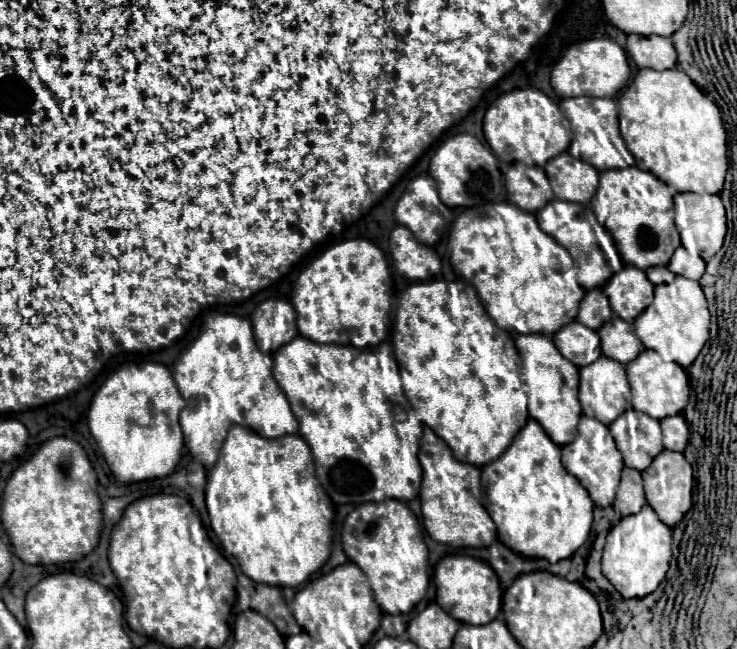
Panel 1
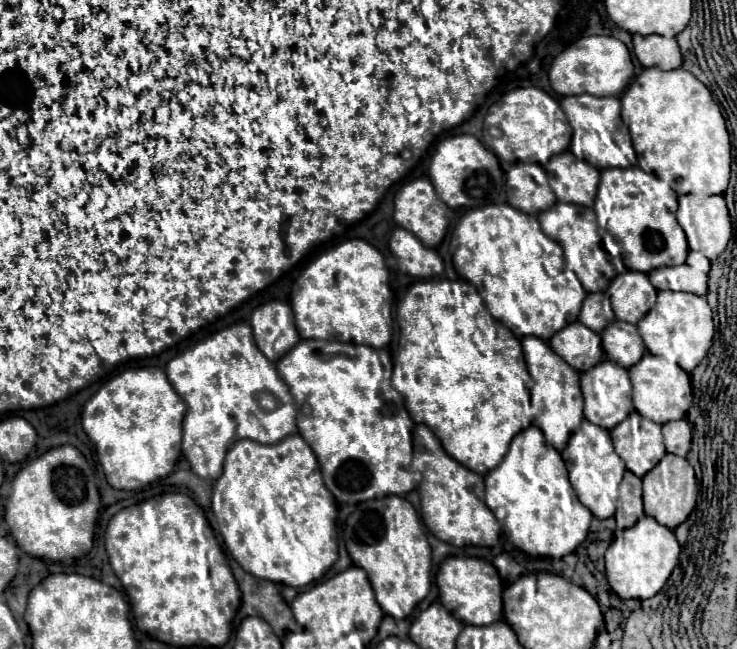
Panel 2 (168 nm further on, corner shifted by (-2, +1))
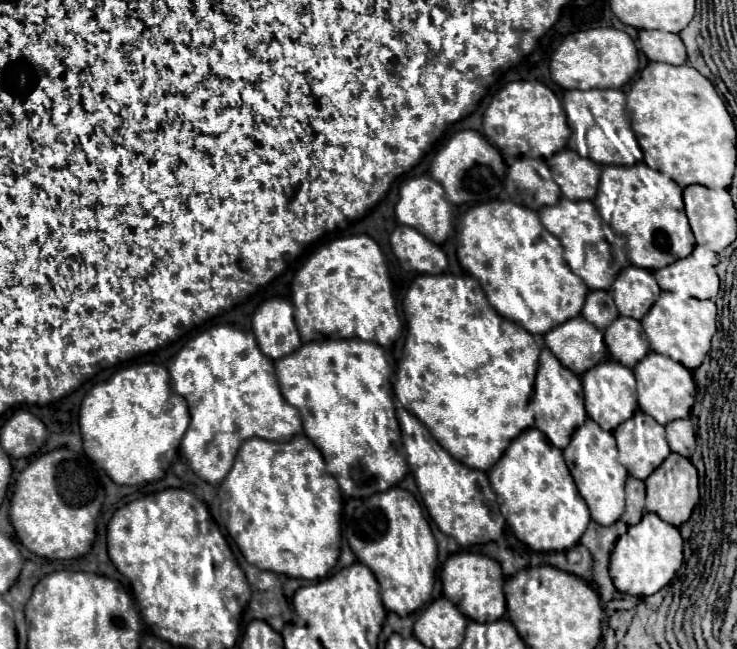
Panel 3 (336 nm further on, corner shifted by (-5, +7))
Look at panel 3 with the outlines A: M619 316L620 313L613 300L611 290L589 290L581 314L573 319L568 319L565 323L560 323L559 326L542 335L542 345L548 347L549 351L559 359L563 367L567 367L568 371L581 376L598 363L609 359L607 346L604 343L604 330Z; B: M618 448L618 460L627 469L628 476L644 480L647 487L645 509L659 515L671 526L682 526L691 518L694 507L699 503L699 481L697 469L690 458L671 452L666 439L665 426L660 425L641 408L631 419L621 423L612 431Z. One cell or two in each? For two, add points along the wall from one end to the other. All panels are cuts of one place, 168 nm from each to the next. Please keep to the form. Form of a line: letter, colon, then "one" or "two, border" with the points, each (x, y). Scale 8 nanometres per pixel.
A: two, border (579, 314), (591, 323), (603, 330)
B: two, border (671, 453), (657, 466), (643, 479)

